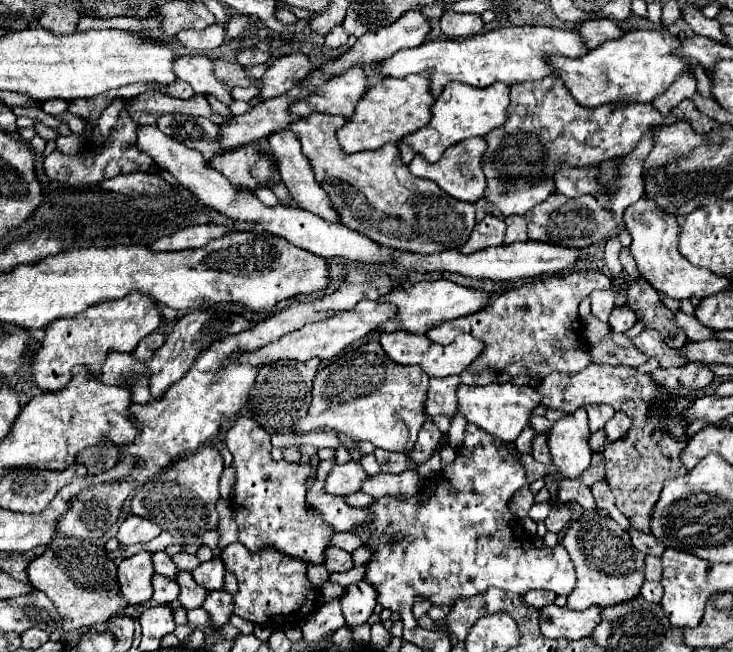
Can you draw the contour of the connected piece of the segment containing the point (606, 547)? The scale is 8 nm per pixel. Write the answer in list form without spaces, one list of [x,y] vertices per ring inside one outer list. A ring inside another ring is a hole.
[[[589,513],[583,521],[573,521],[569,525],[561,545],[567,549],[577,571],[577,587],[567,597],[567,607],[575,611],[583,611],[591,605],[609,607],[631,601],[639,595],[645,581],[645,555],[635,551],[631,537],[613,519]]]

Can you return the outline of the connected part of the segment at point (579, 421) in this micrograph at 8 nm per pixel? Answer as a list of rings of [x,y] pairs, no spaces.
[[[585,407],[577,409],[569,417],[559,419],[551,427],[549,453],[553,457],[553,465],[563,477],[575,479],[589,467],[591,449],[587,441],[589,441],[589,425]]]

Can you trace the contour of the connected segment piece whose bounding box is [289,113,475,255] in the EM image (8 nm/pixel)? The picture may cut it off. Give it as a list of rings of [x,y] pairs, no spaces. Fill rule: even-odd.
[[[313,113],[293,121],[289,129],[301,141],[303,153],[311,161],[315,179],[331,195],[343,225],[359,233],[367,233],[381,245],[423,255],[439,249],[461,249],[461,245],[467,243],[475,227],[473,203],[457,201],[441,191],[433,181],[411,175],[401,161],[397,145],[393,145],[393,153],[389,147],[381,147],[377,153],[345,155],[339,149],[339,141],[335,141],[335,129],[339,129],[339,125],[345,125],[341,115]],[[391,155],[393,167],[389,167]]]

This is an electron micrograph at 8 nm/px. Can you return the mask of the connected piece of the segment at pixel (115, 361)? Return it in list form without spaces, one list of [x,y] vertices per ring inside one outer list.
[[[109,353],[103,365],[101,381],[107,385],[127,387],[131,391],[131,403],[145,405],[151,395],[147,387],[147,369],[145,365],[133,363],[131,353]]]

